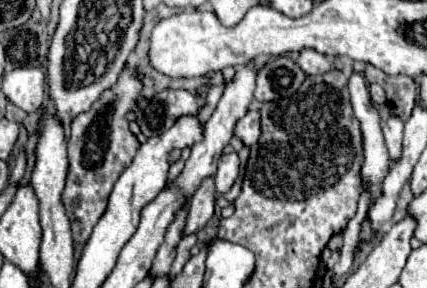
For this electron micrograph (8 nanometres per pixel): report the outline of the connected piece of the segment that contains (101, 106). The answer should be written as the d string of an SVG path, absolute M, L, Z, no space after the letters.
M124 68L116 86L106 90L88 112L76 116L72 122L72 134L68 140L68 176L66 188L62 192L62 204L70 218L72 238L76 244L88 242L92 228L108 206L108 196L112 194L114 182L124 172L124 168L132 164L132 158L140 148L140 142L128 130L126 120L126 112L128 108L134 108L140 88L142 82L132 72L128 72L128 68Z

